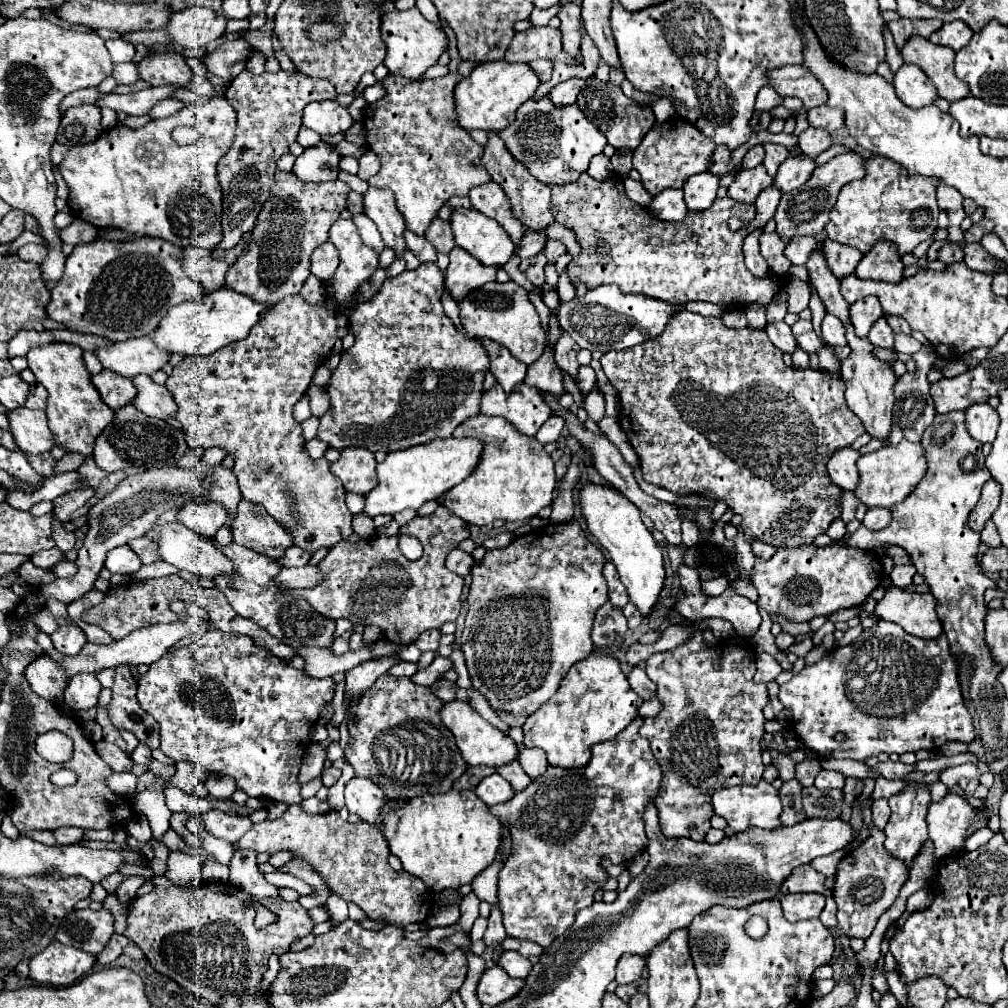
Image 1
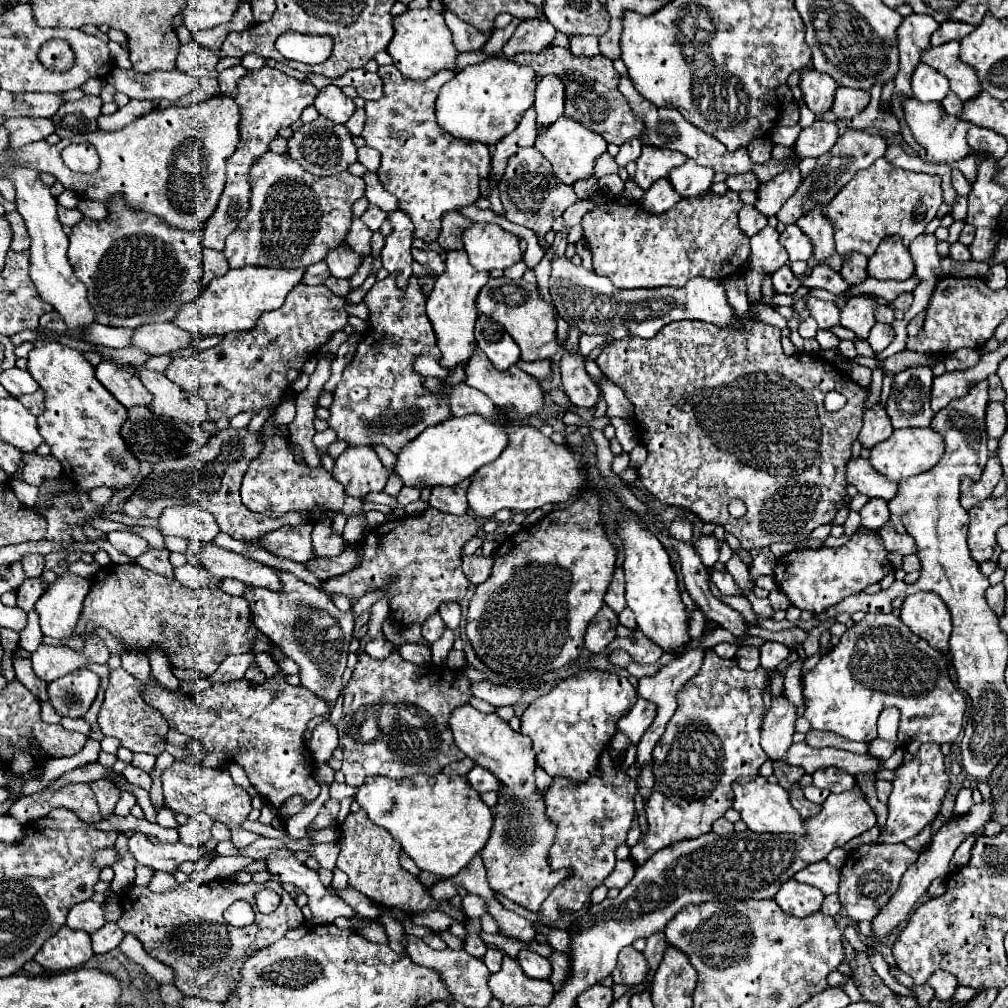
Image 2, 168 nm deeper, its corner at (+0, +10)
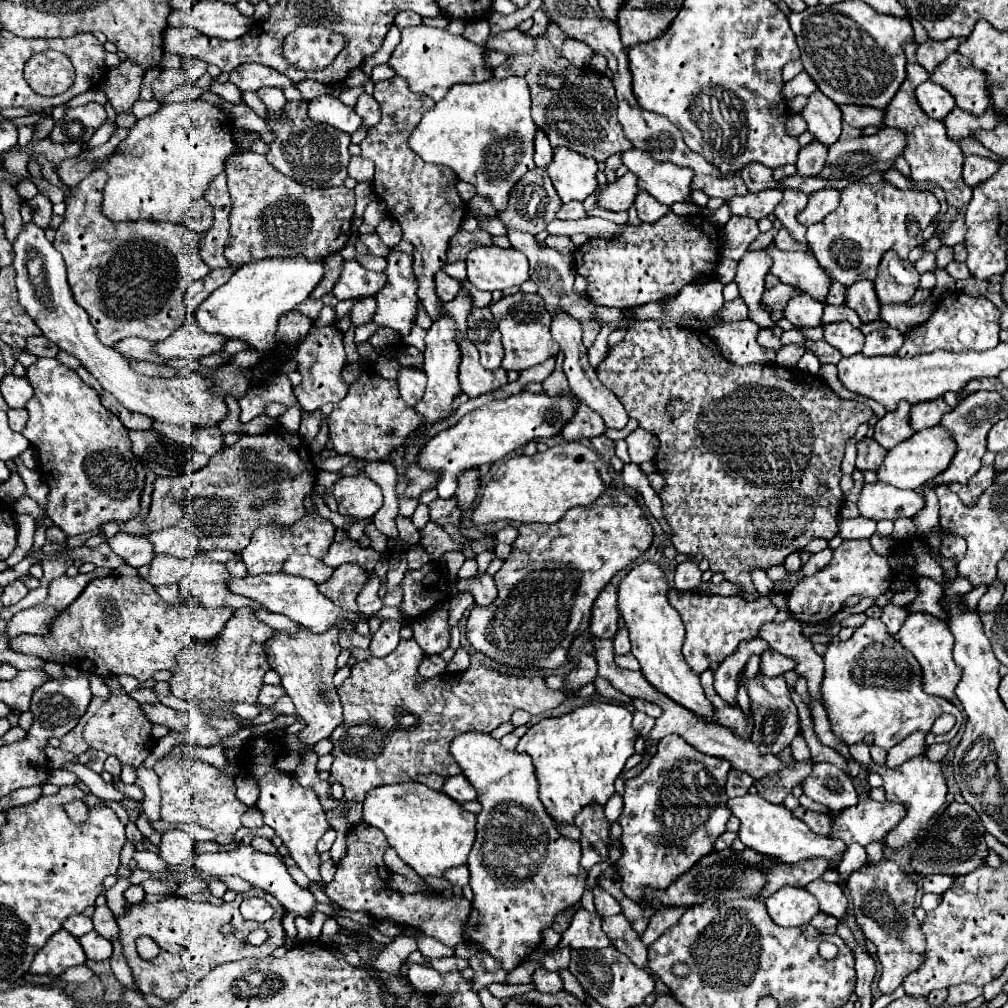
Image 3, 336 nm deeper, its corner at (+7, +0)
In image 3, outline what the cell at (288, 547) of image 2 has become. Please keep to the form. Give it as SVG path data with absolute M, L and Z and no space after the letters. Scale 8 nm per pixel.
M289 555L287 563L283 563L283 571L297 577L307 577L315 583L323 583L331 577L333 569L323 565L321 559L315 559L311 555Z

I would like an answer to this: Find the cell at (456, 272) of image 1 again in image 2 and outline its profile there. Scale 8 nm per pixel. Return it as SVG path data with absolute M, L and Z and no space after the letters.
M450 251L446 257L446 273L442 277L436 279L434 291L428 297L426 303L426 311L428 317L432 321L434 327L434 335L436 335L436 343L442 351L440 355L440 365L444 369L454 369L458 365L464 365L476 345L474 339L474 323L478 317L478 309L476 309L476 299L480 289L486 285L488 281L488 273L478 273L466 257L466 251Z

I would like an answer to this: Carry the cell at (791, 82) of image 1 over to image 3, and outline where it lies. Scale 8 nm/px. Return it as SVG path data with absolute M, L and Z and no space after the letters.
M819 89L809 95L807 105L801 111L801 117L807 121L807 129L823 145L833 145L841 135L841 109L831 103L825 95L819 95Z

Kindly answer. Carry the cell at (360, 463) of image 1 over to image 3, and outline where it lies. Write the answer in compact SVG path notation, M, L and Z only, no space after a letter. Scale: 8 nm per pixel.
M365 473L337 479L331 493L337 499L339 513L353 515L357 519L373 517L383 503L381 487L373 483Z

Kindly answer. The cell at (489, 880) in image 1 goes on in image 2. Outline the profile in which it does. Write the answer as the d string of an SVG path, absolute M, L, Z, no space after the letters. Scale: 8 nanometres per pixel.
M554 949L554 953L548 958L552 965L552 974L549 981L553 984L556 991L559 991L563 982L569 977L570 963L568 956Z

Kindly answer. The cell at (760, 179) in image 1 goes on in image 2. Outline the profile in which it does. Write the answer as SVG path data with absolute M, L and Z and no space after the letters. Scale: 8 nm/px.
M740 173L740 175L728 177L726 179L726 185L732 191L756 191L760 183L758 183L758 179L756 179L754 173Z

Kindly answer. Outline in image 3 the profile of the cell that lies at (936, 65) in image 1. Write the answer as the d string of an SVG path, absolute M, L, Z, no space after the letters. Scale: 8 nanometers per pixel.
M951 53L949 59L945 59L931 75L931 81L939 83L941 87L945 87L953 97L955 97L955 103L959 109L963 111L969 111L971 115L983 115L985 109L989 107L989 93L987 93L987 87L985 87L985 75L977 69L971 67L969 59L965 59L961 53Z

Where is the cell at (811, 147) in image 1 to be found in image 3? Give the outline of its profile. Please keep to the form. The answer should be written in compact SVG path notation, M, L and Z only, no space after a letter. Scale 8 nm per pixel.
M813 139L805 147L801 147L801 151L797 155L797 163L795 163L797 173L799 175L817 175L821 171L821 167L825 165L827 151L829 151L829 147L819 143L817 139Z

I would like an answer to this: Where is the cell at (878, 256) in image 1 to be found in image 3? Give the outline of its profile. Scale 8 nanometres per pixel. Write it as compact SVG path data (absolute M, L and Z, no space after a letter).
M893 250L883 255L877 277L875 277L875 293L881 303L905 303L913 297L919 287L919 273L912 263L902 260Z

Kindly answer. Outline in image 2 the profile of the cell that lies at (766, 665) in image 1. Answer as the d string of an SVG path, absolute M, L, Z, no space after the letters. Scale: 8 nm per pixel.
M766 641L760 647L760 667L772 673L778 667L778 663L788 659L788 655L790 655L790 647L776 643L776 641Z

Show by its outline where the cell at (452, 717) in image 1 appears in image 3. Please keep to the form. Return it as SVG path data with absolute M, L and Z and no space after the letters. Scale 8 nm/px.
M465 731L451 741L451 755L475 787L477 801L483 805L483 811L477 815L477 839L467 859L467 867L471 871L469 885L475 899L465 927L465 939L483 947L499 959L507 971L511 971L539 947L541 931L551 927L553 917L573 903L579 903L587 881L587 873L579 867L581 845L579 841L563 837L555 829L539 799L535 767L527 753L507 751L495 737L481 735L481 731Z

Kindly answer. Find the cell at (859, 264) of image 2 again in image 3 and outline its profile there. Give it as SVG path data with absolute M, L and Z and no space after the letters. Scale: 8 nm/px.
M857 281L847 289L847 297L845 297L845 305L851 307L853 311L857 311L857 315L869 323L879 319L879 299L875 295L873 289L873 281Z

